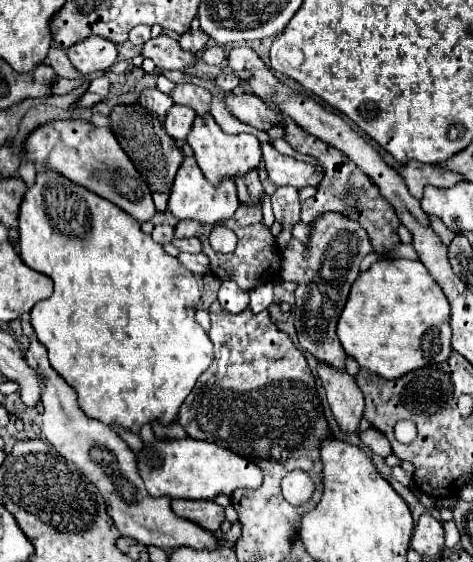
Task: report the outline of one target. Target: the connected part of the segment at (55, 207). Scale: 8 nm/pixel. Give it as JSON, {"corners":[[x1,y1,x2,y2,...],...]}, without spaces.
{"corners":[[38,171,36,183,26,189,22,203,20,203,20,211,18,211,18,233,20,233,18,241,20,241,22,261,28,267,48,275,54,281,54,293,46,301,40,301,34,305,34,309,30,311,32,315,30,323,36,331,38,341,48,349,50,365,76,391,78,403,84,409,84,413,108,425,118,423,120,427,130,429,130,431,138,431,144,423,154,421,154,419,160,419,162,423,170,423,172,419,176,419,178,407,182,405,186,395,192,391,192,387,196,385,204,369,208,369,214,357,212,341,206,337,206,331,196,321,196,305,200,303,200,287,198,287,196,277,176,257,168,255,162,249,162,245,154,243,150,235,144,235,140,229,140,223,134,221,128,213,118,209,114,203,98,197,96,193,84,189,82,185,68,181,62,173,56,173,56,171]]}

